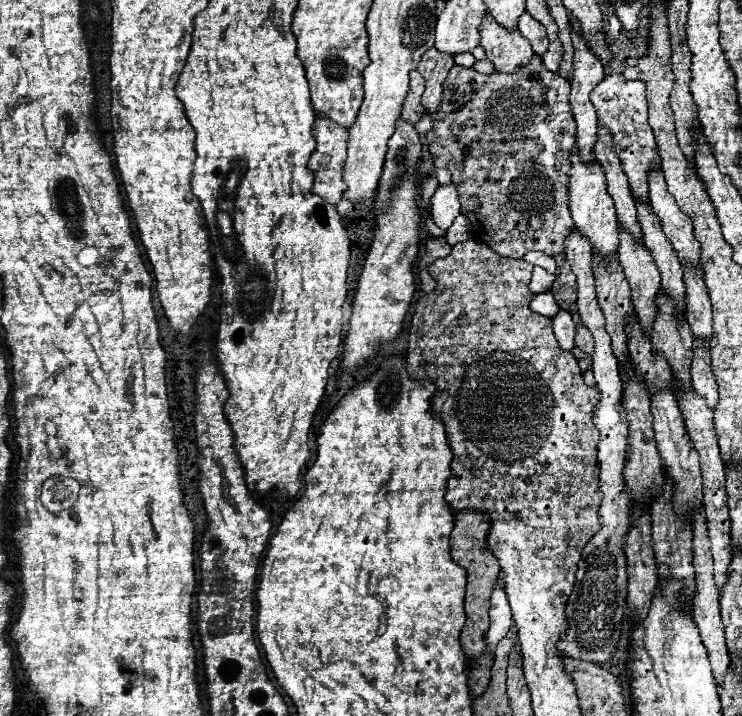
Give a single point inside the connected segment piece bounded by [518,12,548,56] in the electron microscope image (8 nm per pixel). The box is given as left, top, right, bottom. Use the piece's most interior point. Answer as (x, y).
(529, 28)

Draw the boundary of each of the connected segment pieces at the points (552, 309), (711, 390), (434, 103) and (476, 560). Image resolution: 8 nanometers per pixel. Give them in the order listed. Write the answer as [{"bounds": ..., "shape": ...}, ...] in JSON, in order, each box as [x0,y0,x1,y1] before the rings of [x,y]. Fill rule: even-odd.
[{"bounds":[530,292,560,318],"shape":[[[550,292],[536,294],[536,296],[534,296],[534,300],[530,302],[530,308],[532,308],[534,312],[542,314],[542,316],[548,316],[548,318],[556,316],[556,314],[558,314],[558,310],[560,310],[560,306],[556,304],[556,300],[554,300],[554,296],[552,296]]]},{"bounds":[692,340,718,408],"shape":[[[694,340],[694,358],[692,358],[692,386],[696,390],[696,394],[700,394],[702,398],[706,398],[708,406],[714,408],[718,402],[718,386],[714,382],[714,374],[712,374],[712,366],[710,366],[710,348],[704,340]]]},{"bounds":[418,48,454,112],"shape":[[[430,48],[422,56],[422,60],[418,64],[418,72],[426,80],[426,92],[422,94],[422,106],[426,110],[430,110],[430,112],[438,110],[440,100],[442,100],[442,84],[452,66],[454,66],[454,58],[436,48]]]},{"bounds":[452,510,500,658],"shape":[[[460,510],[456,512],[456,526],[452,530],[452,558],[468,572],[468,586],[466,586],[466,624],[460,634],[460,644],[468,658],[476,658],[478,654],[486,652],[484,634],[490,626],[488,610],[490,610],[490,594],[496,586],[500,564],[496,556],[492,556],[486,548],[486,534],[488,534],[488,514],[480,514],[474,510]]]}]

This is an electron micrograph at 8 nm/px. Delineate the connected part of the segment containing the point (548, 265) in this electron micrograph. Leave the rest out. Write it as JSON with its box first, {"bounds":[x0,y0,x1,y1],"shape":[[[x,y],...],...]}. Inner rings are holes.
{"bounds":[524,252,556,274],"shape":[[[528,252],[524,256],[524,260],[530,262],[530,264],[534,264],[534,266],[540,266],[540,268],[552,272],[552,274],[556,274],[556,262],[554,262],[554,258],[548,256],[548,254],[544,254],[544,252]]]}

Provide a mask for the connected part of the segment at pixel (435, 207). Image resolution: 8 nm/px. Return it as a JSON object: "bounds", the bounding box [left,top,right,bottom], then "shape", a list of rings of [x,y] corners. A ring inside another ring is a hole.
{"bounds":[430,182,460,230],"shape":[[[452,182],[446,186],[438,186],[430,206],[430,216],[436,222],[436,226],[448,230],[458,214],[460,214],[460,200],[458,200],[456,186]]]}

